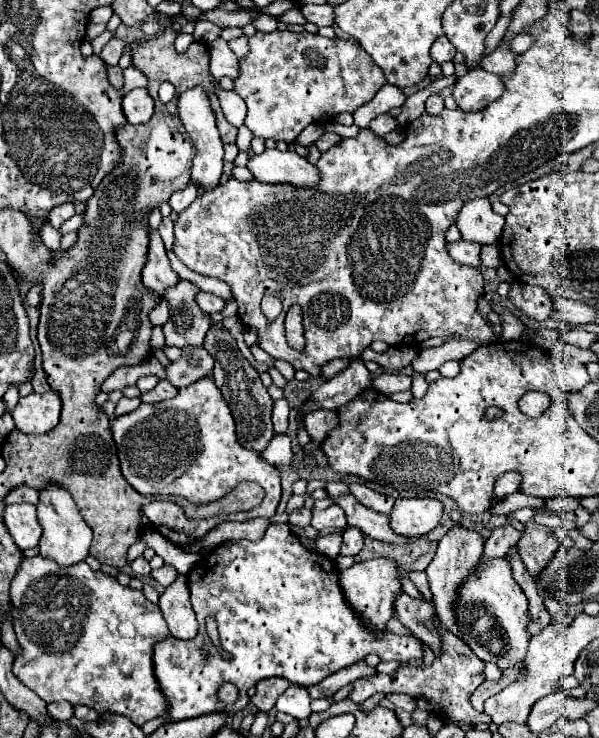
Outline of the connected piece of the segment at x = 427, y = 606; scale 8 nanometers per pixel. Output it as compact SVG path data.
M402 593L396 599L396 617L402 621L404 627L408 627L414 635L418 635L428 647L438 655L442 645L440 645L440 633L434 625L436 621L436 611L432 601L416 601Z

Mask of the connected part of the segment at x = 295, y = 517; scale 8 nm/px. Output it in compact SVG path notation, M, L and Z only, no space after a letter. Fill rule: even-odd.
M300 507L300 509L294 509L290 515L288 515L288 521L292 523L292 525L302 525L302 527L306 527L306 525L310 525L310 511L306 509L306 507Z

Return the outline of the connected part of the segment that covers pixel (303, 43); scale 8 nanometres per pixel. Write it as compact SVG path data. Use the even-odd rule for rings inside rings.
M258 31L254 37L250 37L248 55L240 59L238 77L234 79L234 93L238 93L248 107L244 125L252 131L254 137L292 143L306 125L326 123L342 111L354 113L358 107L370 103L382 85L386 85L384 73L376 67L376 63L372 63L372 57L368 57L368 53L364 53L358 43L326 39L306 31Z

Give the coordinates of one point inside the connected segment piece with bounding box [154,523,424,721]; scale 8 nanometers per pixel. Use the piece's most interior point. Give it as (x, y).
(281, 612)

